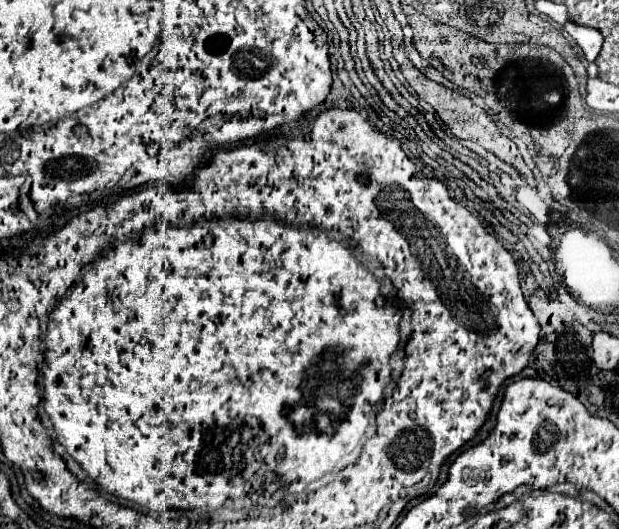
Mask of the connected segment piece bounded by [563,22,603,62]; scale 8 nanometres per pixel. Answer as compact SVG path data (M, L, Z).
M567 22L563 26L563 30L581 46L587 62L595 62L601 46L603 46L603 38L601 38L601 32L595 30L595 28L585 28L585 26L579 26L575 22Z

